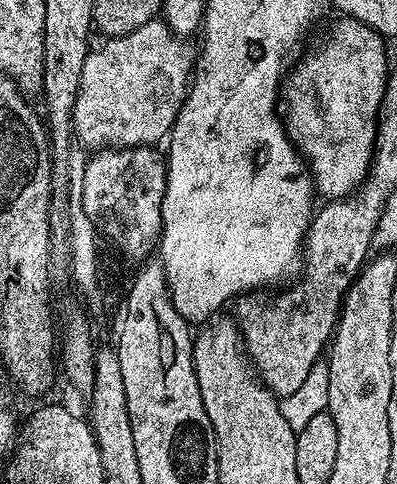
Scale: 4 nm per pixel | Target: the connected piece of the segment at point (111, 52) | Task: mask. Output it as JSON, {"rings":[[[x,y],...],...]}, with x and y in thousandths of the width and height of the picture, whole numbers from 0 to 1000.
{"rings":[[[390,37],[360,52],[338,66],[320,68],[315,74],[295,79],[267,79],[264,91],[254,99],[227,103],[219,126],[209,134],[209,151],[204,153],[204,174],[199,176],[199,192],[194,207],[184,219],[184,267],[189,287],[196,298],[204,295],[214,304],[234,304],[232,308],[254,308],[272,300],[277,306],[295,308],[307,304],[363,304],[368,300],[395,300],[395,293],[413,289],[426,273],[436,269],[436,252],[443,250],[456,219],[466,213],[466,200],[476,192],[476,174],[481,157],[491,145],[491,105],[474,97],[474,87],[458,85],[448,74],[438,72],[423,52],[403,37]]]}

